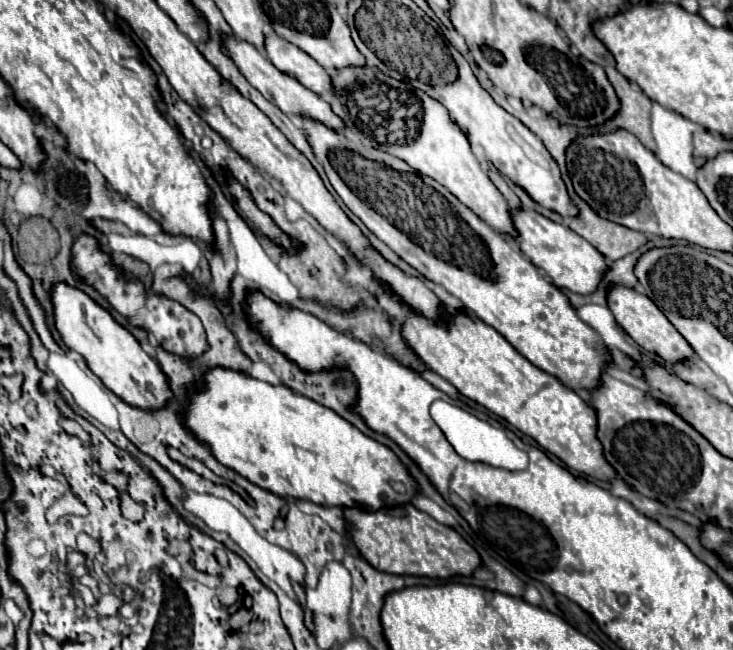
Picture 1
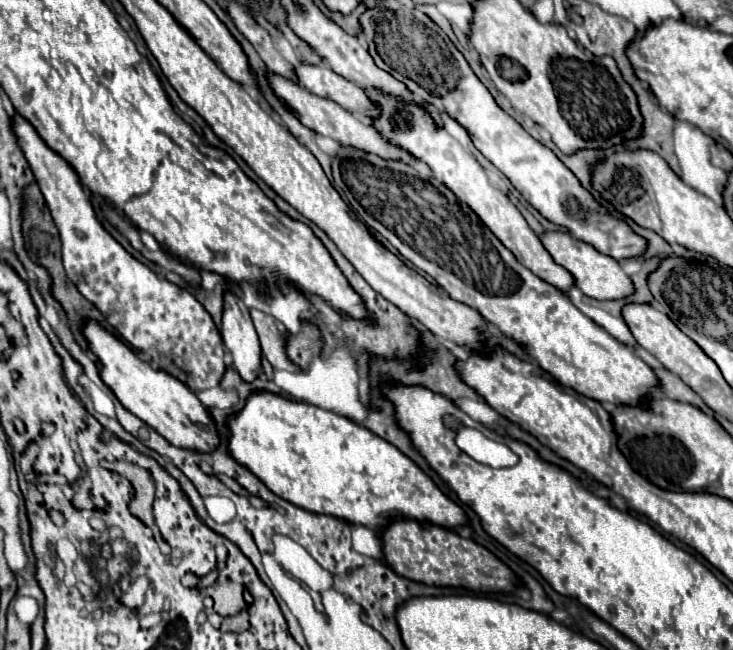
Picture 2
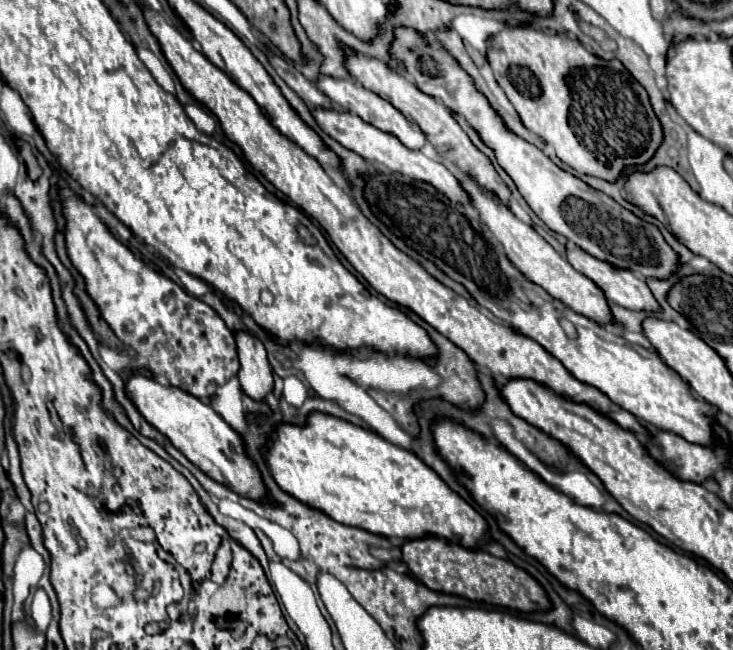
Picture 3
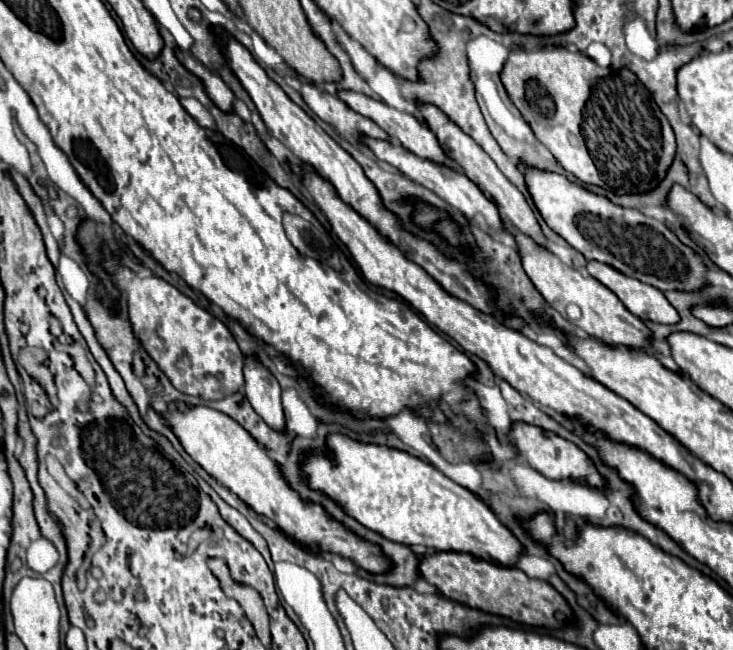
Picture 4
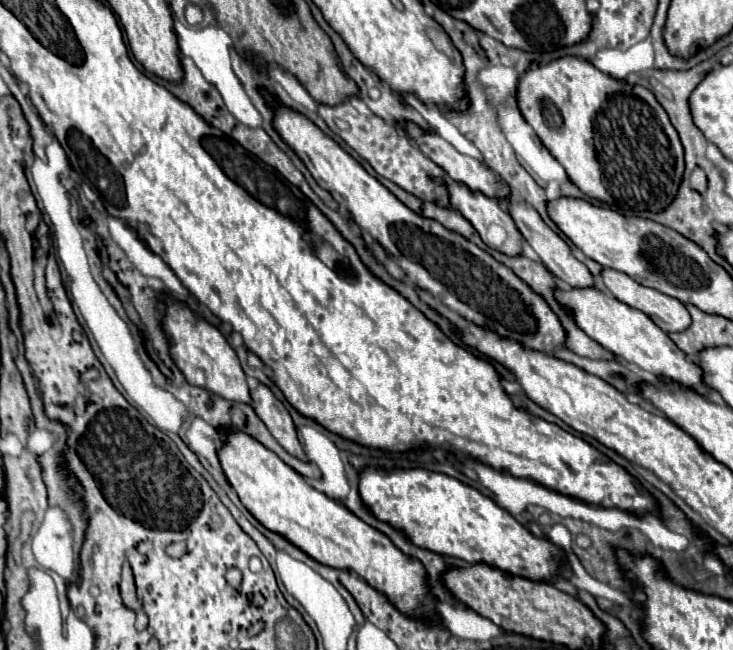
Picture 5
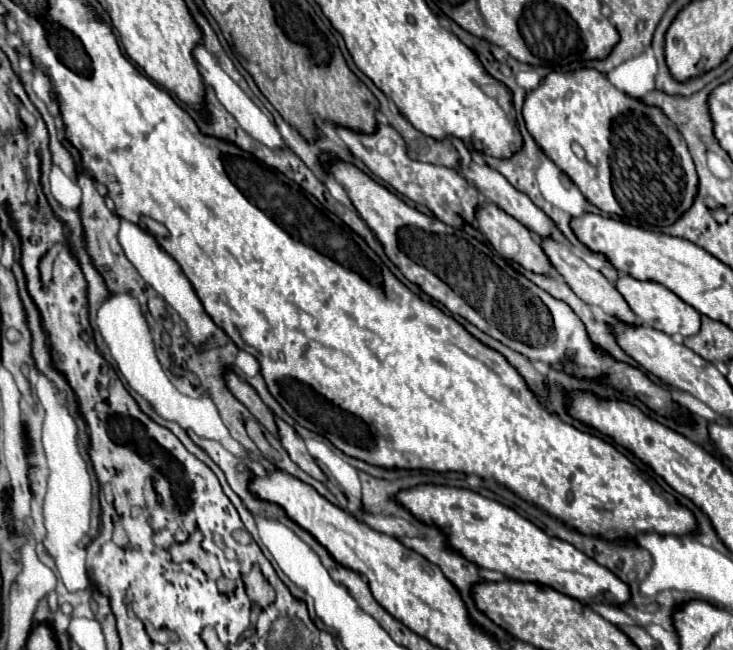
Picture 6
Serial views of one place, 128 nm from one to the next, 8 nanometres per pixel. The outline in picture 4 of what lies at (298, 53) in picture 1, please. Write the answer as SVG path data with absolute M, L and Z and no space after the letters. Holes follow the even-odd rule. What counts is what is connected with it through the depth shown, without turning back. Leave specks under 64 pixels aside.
M340 90L340 92L338 92L338 98L340 98L342 102L346 102L354 112L358 112L358 114L362 114L362 116L374 120L374 122L376 122L376 124L378 124L378 126L380 126L390 138L396 138L406 150L414 152L416 156L420 156L420 158L428 158L428 160L434 160L434 162L450 164L448 156L446 156L444 150L438 146L438 140L436 140L436 136L432 134L432 130L430 130L426 124L420 124L412 114L408 114L408 112L400 112L400 110L396 110L396 108L392 108L392 106L380 102L380 100L374 100L374 98L366 96L366 94L352 92L352 90Z

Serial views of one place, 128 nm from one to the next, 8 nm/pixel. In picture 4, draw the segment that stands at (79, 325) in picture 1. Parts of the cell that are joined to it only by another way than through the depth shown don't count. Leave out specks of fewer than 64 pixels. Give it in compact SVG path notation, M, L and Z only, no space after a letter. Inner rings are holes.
M186 406L186 410L174 408L162 412L166 426L176 434L182 448L192 456L192 460L202 466L216 482L234 492L240 500L244 500L252 510L264 514L274 520L286 536L298 538L304 548L308 542L318 544L322 550L330 550L338 556L348 558L356 566L368 572L384 572L388 568L388 560L382 556L382 550L366 540L360 540L356 534L346 530L340 522L326 516L322 506L306 504L300 496L288 488L282 480L278 464L266 454L262 446L230 416L212 410L208 406Z

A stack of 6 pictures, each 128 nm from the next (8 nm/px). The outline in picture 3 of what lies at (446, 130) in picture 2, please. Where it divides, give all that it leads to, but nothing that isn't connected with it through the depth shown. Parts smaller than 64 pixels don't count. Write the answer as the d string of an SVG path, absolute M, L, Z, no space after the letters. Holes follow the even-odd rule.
M458 176L460 186L464 188L464 192L468 194L472 206L478 210L480 220L488 226L488 230L496 236L496 240L504 246L506 256L510 258L510 262L534 284L542 286L550 296L562 300L566 306L570 306L574 312L594 320L594 322L610 322L610 308L608 302L602 294L602 290L596 288L596 284L592 280L588 280L586 276L582 276L580 272L576 272L568 260L564 260L532 226L528 226L526 222L518 220L512 210L506 204L500 204L498 196L492 196L492 192L488 192L486 188L480 188L480 184L476 184L476 180L472 180L472 176Z

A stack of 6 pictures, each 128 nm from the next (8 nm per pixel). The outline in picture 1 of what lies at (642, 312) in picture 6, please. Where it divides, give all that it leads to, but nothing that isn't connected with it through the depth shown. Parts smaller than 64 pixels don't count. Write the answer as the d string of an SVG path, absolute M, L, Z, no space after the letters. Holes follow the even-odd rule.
M524 206L510 208L510 220L512 220L512 226L516 230L514 244L520 248L520 252L528 260L532 260L534 266L542 268L552 278L554 286L568 288L568 290L578 292L578 294L590 294L596 288L602 272L606 270L606 260L582 236L578 236L568 226L552 222L550 218L538 214L536 210L524 208Z

